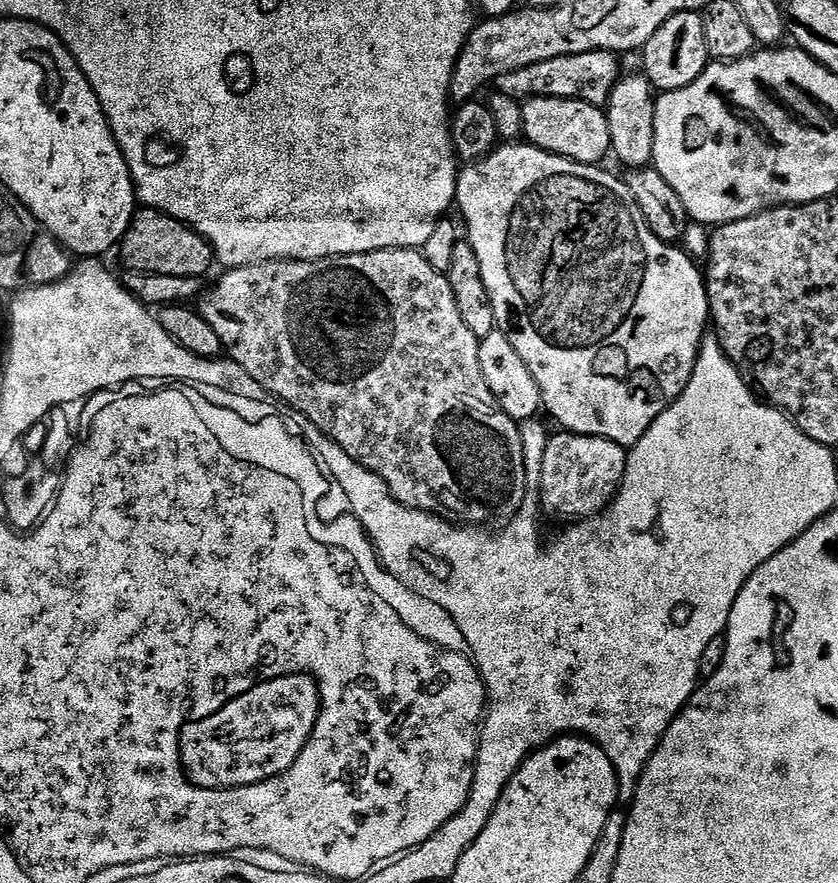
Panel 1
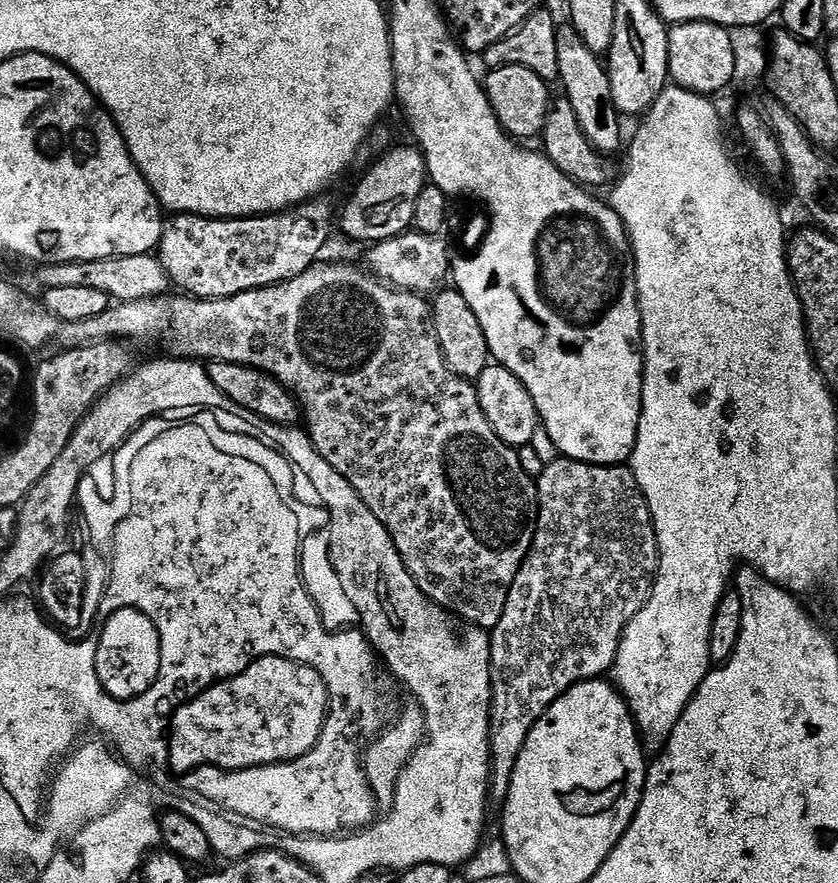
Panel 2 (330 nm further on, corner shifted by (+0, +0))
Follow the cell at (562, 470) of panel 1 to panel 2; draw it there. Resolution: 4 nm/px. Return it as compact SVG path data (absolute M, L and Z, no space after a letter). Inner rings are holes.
M556 458L539 476L536 493L540 499L536 533L528 556L510 586L502 618L490 632L492 709L488 741L492 772L488 775L488 802L492 806L502 806L508 800L518 754L522 754L530 730L545 710L563 692L583 680L611 673L622 634L634 614L648 601L660 561L652 515L631 467Z

